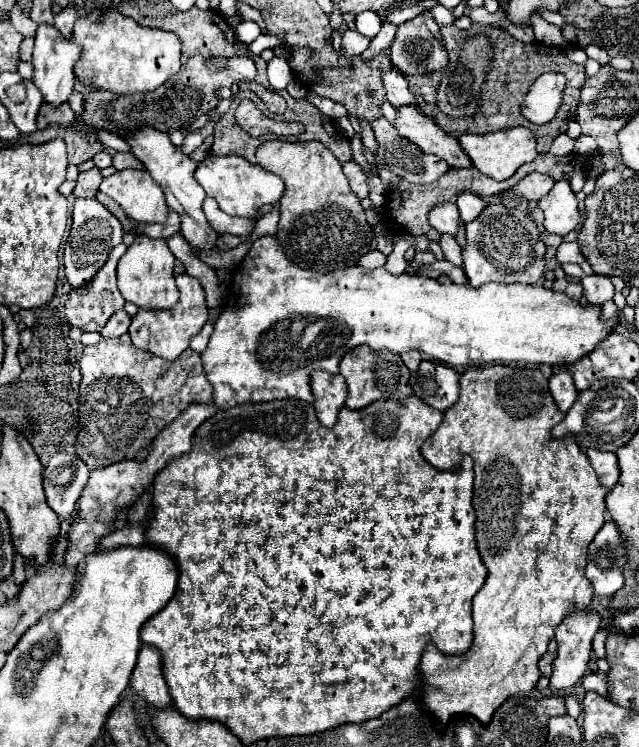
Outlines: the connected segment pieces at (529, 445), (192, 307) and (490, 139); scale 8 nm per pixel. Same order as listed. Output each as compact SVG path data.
M505 364L469 368L461 374L459 384L459 400L443 414L443 422L437 432L425 440L421 454L437 470L447 470L447 456L457 456L457 464L463 454L473 458L475 542L487 568L487 578L473 598L473 648L465 656L447 658L429 646L419 666L423 682L417 692L425 696L425 704L429 704L429 712L437 716L439 728L453 716L465 714L487 724L505 698L529 692L537 684L541 676L537 664L555 628L573 606L587 608L591 604L593 586L585 578L587 546L607 520L607 488L599 484L585 452L575 444L573 436L551 440L551 428L559 424L565 414L557 410L547 380L539 370L515 370Z
M179 274L177 278L177 288L181 292L179 302L171 310L145 310L141 308L129 326L129 336L133 344L145 352L151 352L153 356L165 358L165 360L175 360L183 350L189 348L189 340L201 330L205 320L209 318L209 310L205 304L205 290L199 284L197 278L189 274Z
M511 128L511 130L503 130L503 132L493 132L493 134L483 134L483 136L475 136L475 134L463 134L459 138L461 148L465 150L465 154L471 158L473 166L493 178L493 180L507 180L511 178L519 166L523 166L525 162L533 162L539 152L537 152L537 140L533 138L529 128Z

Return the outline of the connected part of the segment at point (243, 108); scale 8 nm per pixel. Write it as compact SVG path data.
M243 100L235 112L235 118L241 128L245 128L251 136L263 136L263 134L277 134L277 136L287 136L287 134L301 134L303 126L297 122L285 122L285 120L275 120L265 116L253 102Z

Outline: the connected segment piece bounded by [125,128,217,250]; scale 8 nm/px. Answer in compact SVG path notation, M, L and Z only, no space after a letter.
M153 128L137 130L137 132L129 134L125 140L131 144L131 152L145 164L147 172L151 174L151 178L163 188L165 198L167 198L167 206L181 214L181 218L183 218L181 220L181 234L187 238L187 242L193 248L197 248L197 250L213 248L215 240L217 240L217 234L211 230L211 226L209 226L209 222L207 222L207 218L205 218L205 214L201 210L201 204L205 200L205 192L197 184L197 180L193 176L197 166L199 166L199 162L195 162L189 156L185 156L177 146L171 144L167 134L157 132Z

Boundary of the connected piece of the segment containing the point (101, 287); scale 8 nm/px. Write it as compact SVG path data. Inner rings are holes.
M119 244L111 254L109 254L109 260L107 264L101 268L101 272L97 272L97 276L89 282L89 288L81 288L81 290L71 290L69 292L69 298L65 302L65 318L71 326L79 326L81 330L85 332L101 332L105 322L109 320L109 316L117 310L123 308L125 300L117 288L117 262L119 258L125 254L127 246L125 244Z

